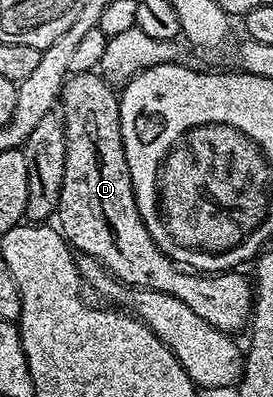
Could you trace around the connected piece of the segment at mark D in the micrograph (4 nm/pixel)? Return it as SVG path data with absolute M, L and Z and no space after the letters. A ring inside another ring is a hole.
M86 71L80 75L71 75L67 82L63 84L63 94L61 96L61 114L63 124L65 125L65 137L67 138L67 148L65 149L65 181L61 185L61 201L59 202L59 210L57 212L58 226L61 228L61 234L76 252L88 259L95 260L99 266L103 267L108 274L119 280L122 284L131 289L159 290L161 293L168 294L181 301L184 305L189 305L197 316L207 321L215 330L224 331L226 333L234 333L248 326L249 320L253 314L253 283L250 278L247 279L242 274L242 270L221 271L218 273L196 273L190 269L180 269L171 258L161 253L161 249L157 249L157 245L153 241L153 237L149 233L149 229L145 229L141 213L137 209L137 201L133 193L133 181L129 173L129 165L125 157L125 145L121 137L121 121L119 120L119 95L116 88L102 74Z

